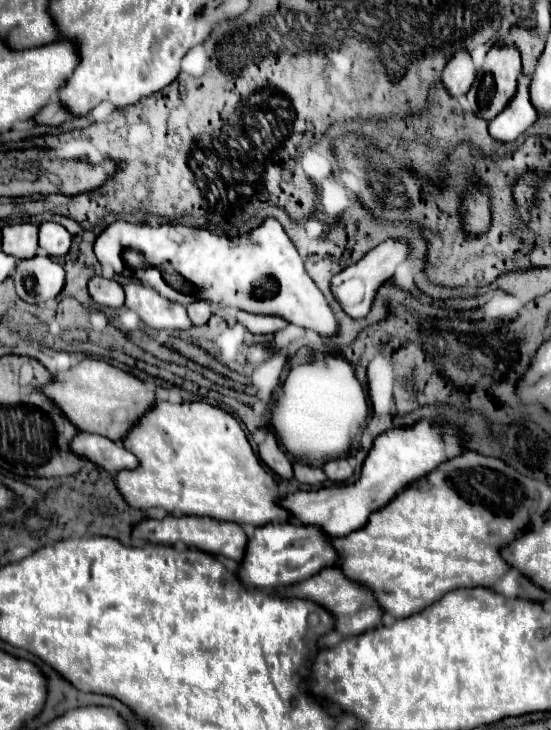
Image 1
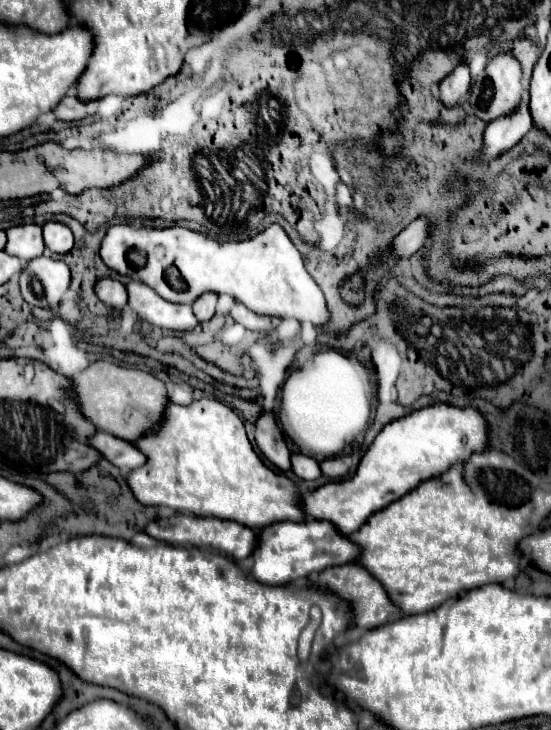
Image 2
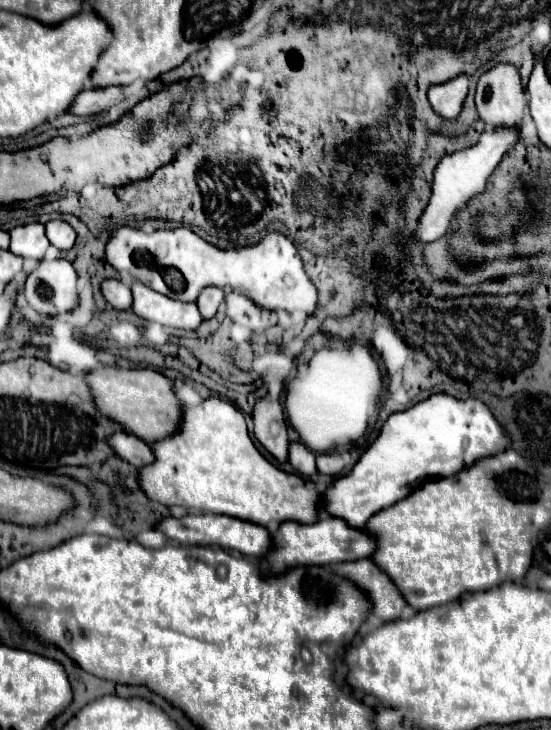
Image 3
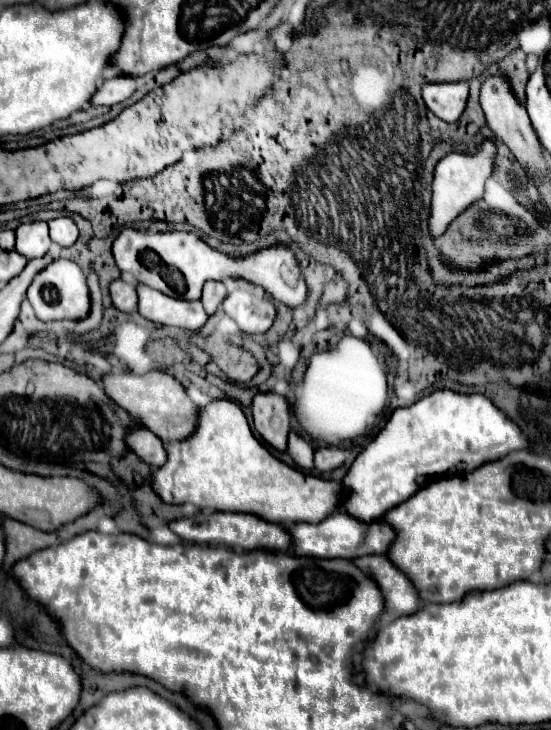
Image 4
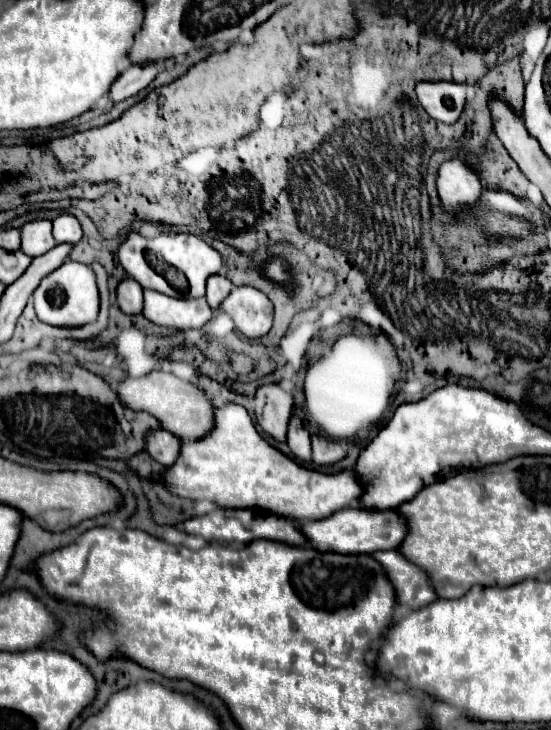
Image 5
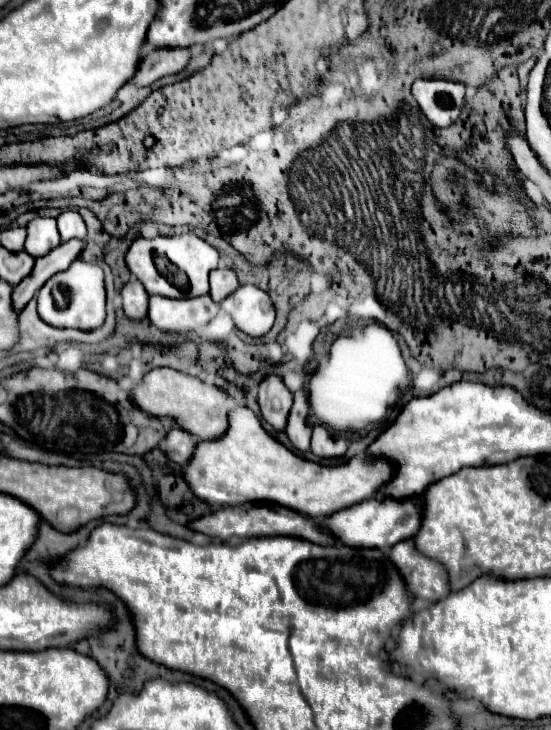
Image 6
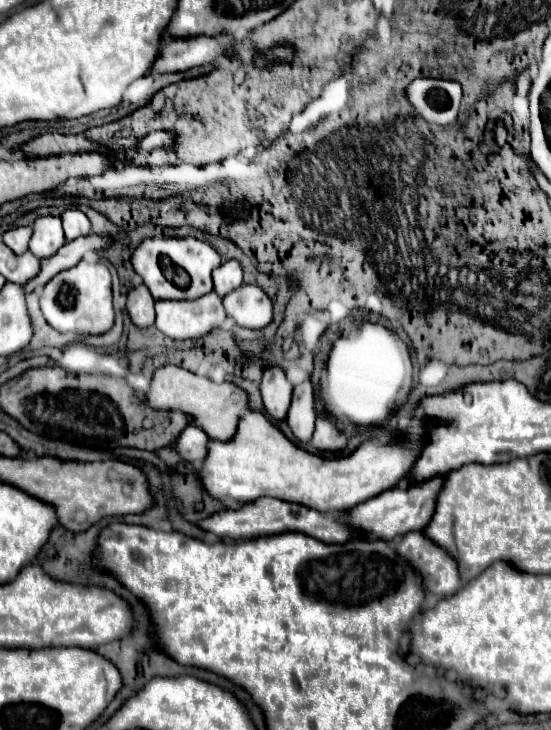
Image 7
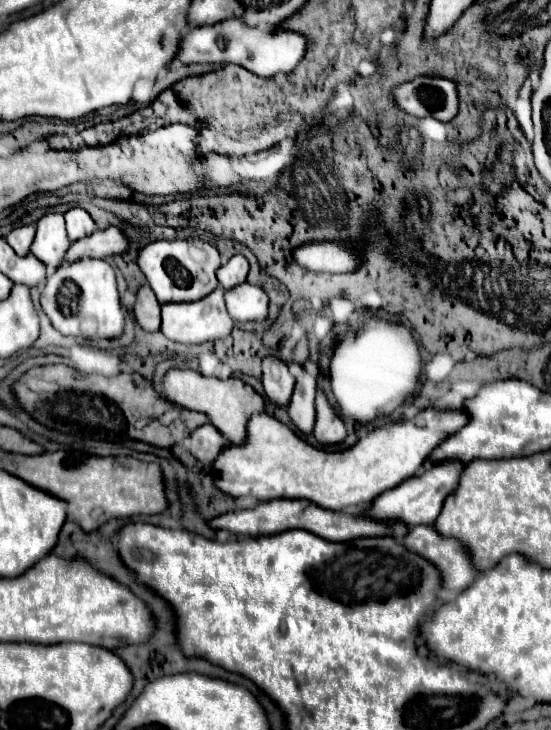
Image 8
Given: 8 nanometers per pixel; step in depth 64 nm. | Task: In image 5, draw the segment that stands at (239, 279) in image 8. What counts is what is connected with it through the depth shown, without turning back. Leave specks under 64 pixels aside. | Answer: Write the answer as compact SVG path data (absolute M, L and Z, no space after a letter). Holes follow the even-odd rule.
M216 274L208 278L206 284L206 300L212 308L218 308L222 304L222 300L232 292L234 284L224 276L224 274Z

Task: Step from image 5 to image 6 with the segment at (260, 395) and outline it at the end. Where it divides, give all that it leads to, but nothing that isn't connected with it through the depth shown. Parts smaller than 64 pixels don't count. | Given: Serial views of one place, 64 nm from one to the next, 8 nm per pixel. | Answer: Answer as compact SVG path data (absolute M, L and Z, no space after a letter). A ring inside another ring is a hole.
M268 374L260 382L258 390L258 404L262 410L262 418L270 422L276 430L286 428L288 412L292 406L292 392L286 388L284 380L276 374Z

